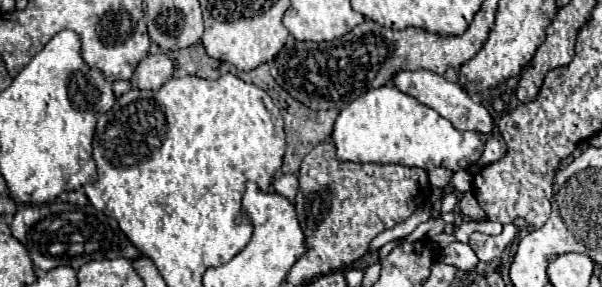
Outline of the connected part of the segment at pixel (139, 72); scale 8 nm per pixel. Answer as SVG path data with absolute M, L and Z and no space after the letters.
M158 52L154 56L146 56L136 68L130 78L130 84L134 88L148 88L148 90L158 90L164 82L168 82L174 74L176 62L170 60L164 52Z

